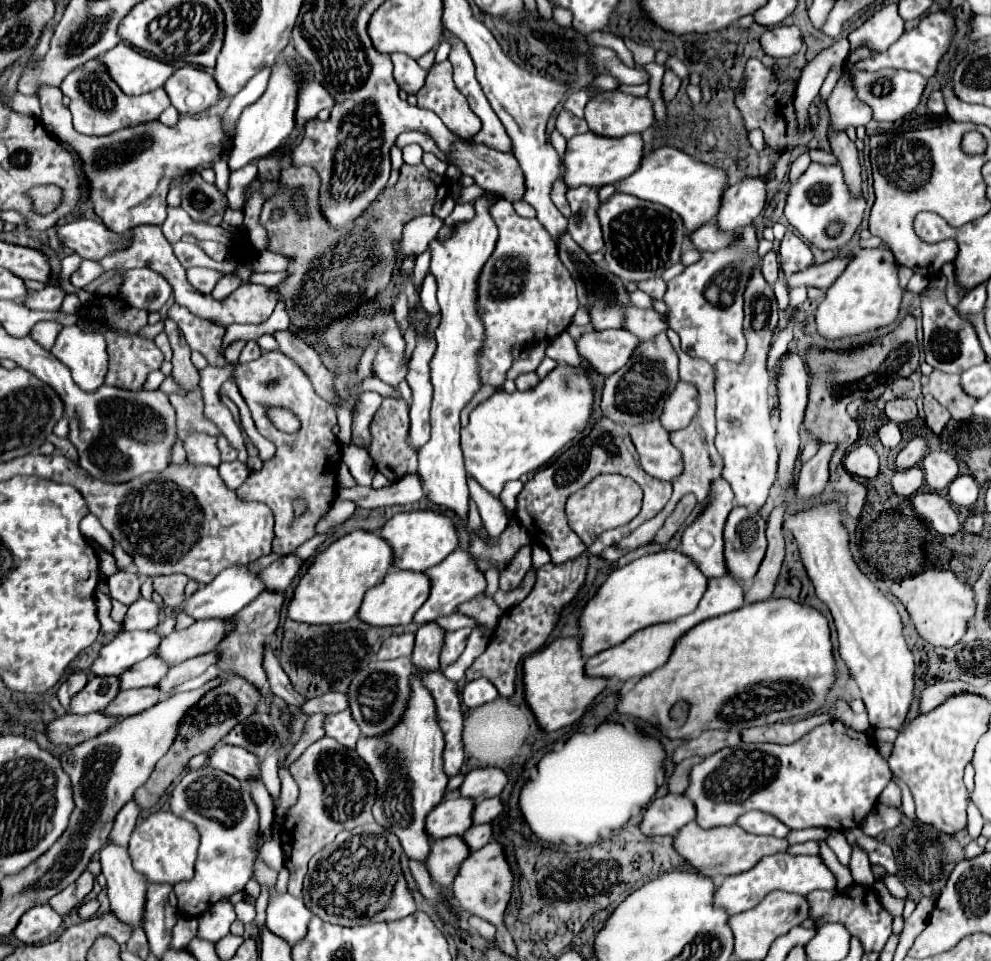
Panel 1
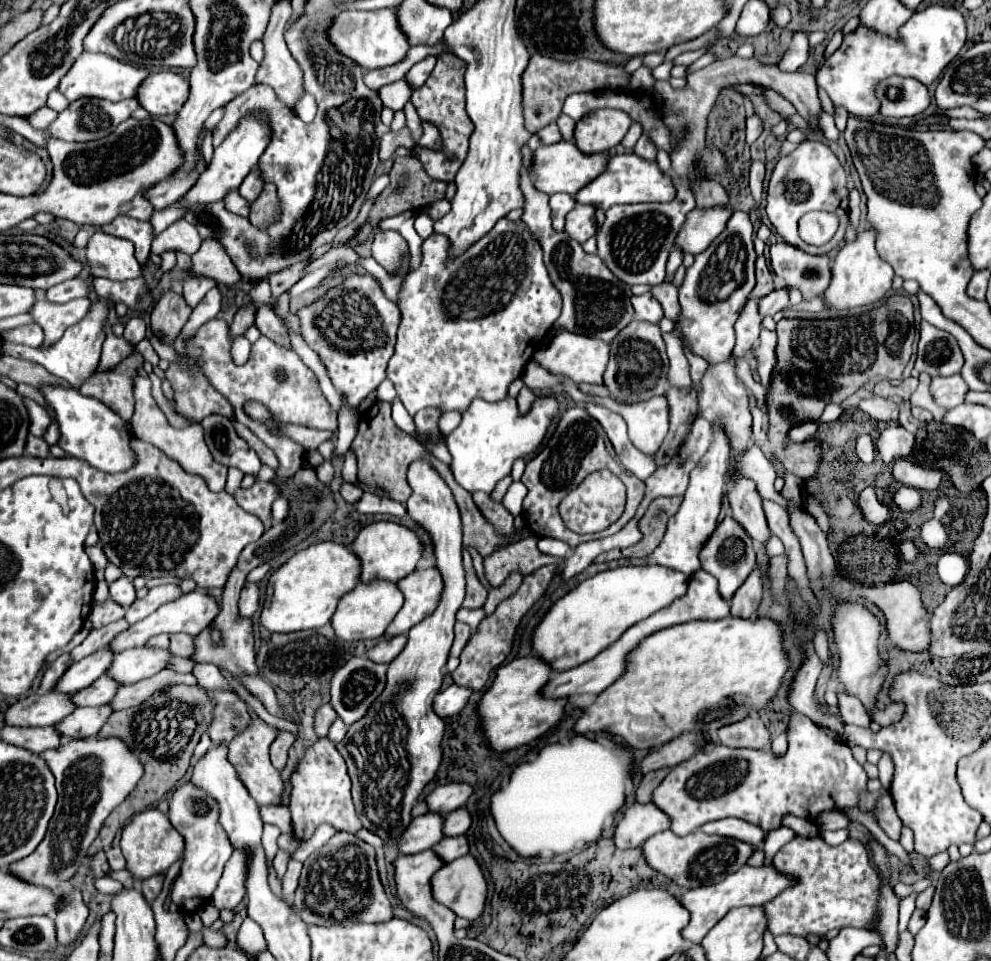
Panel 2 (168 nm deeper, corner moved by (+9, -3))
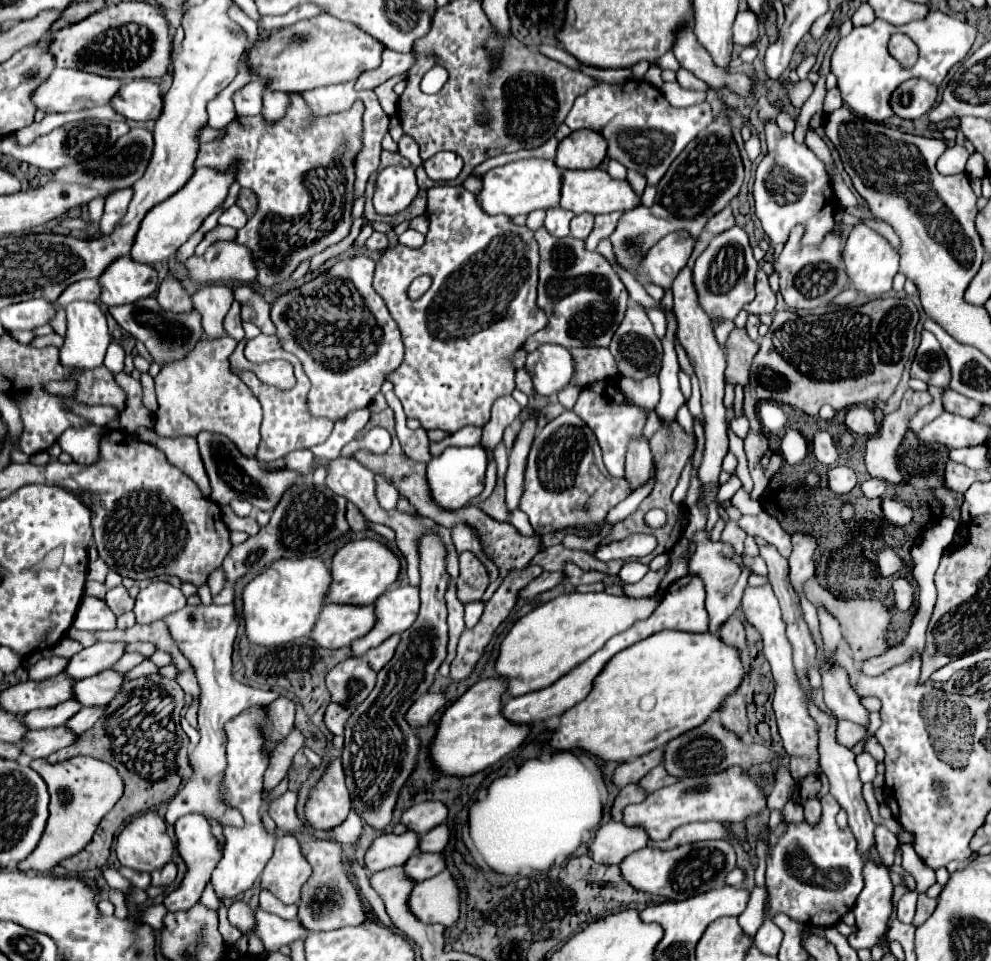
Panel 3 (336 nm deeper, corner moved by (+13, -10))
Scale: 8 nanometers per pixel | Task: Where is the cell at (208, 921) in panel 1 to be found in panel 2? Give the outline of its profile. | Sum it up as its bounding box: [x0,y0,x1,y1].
[210,849,250,909]

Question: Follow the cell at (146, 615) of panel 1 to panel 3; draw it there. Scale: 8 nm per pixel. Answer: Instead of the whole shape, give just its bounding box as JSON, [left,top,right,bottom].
[136,582,186,624]

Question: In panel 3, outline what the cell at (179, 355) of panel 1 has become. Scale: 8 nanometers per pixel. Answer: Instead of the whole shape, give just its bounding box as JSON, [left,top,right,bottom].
[156,274,192,314]

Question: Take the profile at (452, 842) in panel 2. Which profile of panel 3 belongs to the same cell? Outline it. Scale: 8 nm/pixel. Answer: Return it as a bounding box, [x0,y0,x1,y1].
[404,852,446,882]

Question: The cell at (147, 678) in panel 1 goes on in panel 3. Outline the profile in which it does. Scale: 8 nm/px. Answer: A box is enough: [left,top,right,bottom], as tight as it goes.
[24,700,84,730]

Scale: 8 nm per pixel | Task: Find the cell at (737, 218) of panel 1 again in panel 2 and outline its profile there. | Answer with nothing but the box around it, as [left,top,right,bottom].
[674,207,730,255]

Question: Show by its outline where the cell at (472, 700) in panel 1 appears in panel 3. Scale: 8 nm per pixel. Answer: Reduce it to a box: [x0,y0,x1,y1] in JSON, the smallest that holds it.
[406,692,446,728]

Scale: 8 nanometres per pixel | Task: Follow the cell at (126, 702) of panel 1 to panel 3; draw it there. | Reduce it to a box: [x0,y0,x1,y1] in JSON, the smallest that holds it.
[22,726,78,758]

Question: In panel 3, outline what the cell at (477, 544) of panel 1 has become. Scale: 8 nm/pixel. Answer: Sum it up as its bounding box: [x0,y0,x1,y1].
[456,554,489,604]

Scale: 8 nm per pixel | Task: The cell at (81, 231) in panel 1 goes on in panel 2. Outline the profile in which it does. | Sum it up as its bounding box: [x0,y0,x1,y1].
[86,231,142,281]

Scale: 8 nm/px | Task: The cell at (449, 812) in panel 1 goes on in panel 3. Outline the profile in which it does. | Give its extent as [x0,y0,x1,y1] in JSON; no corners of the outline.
[366,830,418,872]

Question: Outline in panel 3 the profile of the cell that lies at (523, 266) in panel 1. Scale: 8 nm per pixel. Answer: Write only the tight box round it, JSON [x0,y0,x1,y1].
[374,186,546,432]

